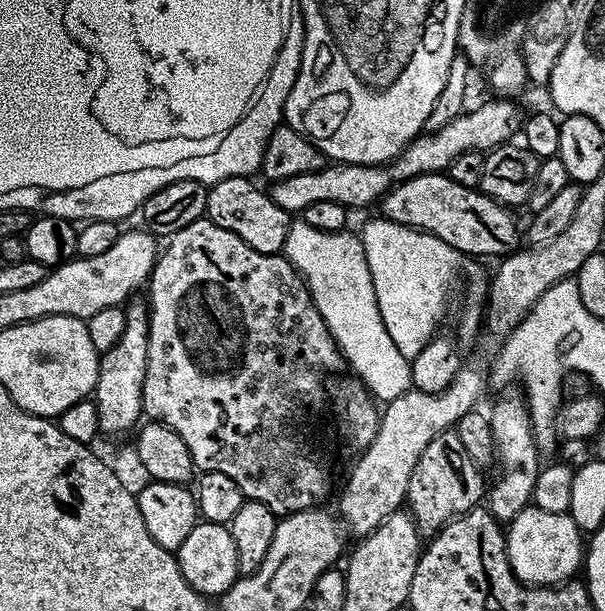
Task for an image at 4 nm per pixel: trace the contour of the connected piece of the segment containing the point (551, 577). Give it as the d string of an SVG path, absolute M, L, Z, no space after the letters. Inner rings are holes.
M534 505L523 508L522 511L507 524L507 530L505 531L505 548L507 549L507 557L509 558L511 569L515 573L515 577L520 583L528 583L531 587L551 587L560 585L566 581L572 580L574 576L576 576L573 574L575 574L576 571L578 574L583 567L583 532L576 527L575 521L572 520L572 517L568 513L547 513L546 510Z

